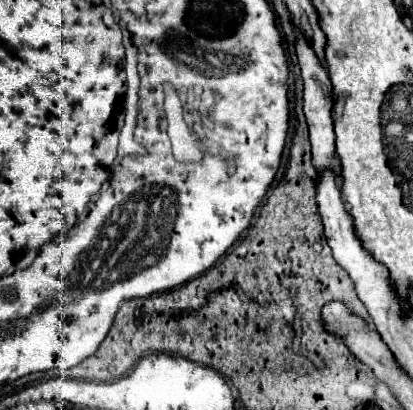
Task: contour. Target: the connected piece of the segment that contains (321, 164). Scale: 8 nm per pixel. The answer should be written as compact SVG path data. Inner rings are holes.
M296 30L296 54L298 54L298 62L302 68L302 78L304 78L304 114L310 126L310 142L312 142L312 166L316 168L318 174L330 170L336 174L336 178L340 178L340 162L336 158L336 144L334 144L334 122L332 122L332 84L328 80L328 72L320 66L316 54L312 48L308 48L308 42L304 40L304 36Z

